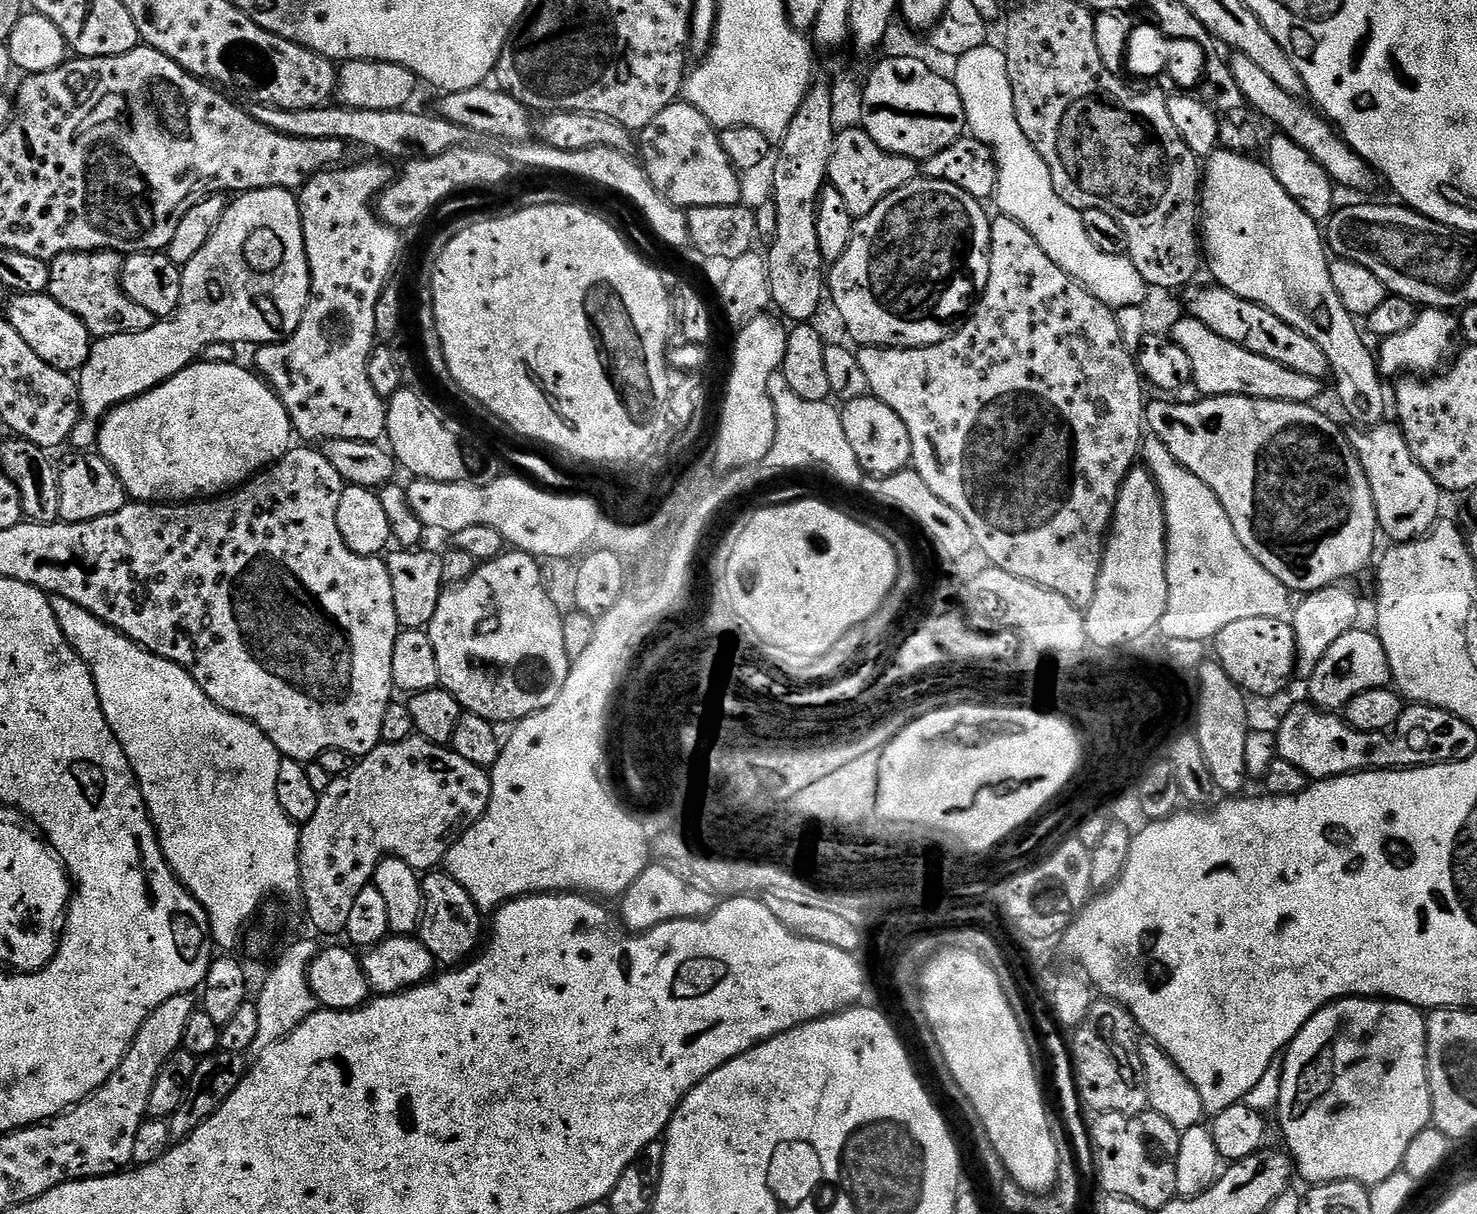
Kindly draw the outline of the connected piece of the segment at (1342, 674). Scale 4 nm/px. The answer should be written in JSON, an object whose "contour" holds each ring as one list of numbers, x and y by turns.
{"contour":[[1357,626,1351,632,1342,634,1330,650,1326,650,1326,658,1318,662,1318,670,1306,682,1311,703,1325,710,1342,710,1358,694,1375,688,1387,688,1392,684,1390,662,1386,658,1386,650,1376,636,1375,631,1363,632]]}

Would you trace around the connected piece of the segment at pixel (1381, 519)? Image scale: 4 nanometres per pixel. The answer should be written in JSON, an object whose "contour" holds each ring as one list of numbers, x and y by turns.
{"contour":[[1399,423,1373,424,1367,430,1351,433,1350,439,1366,474,1366,482,1370,482,1379,531,1383,535,1385,532,1389,541,1398,544,1408,544,1411,540,1428,535,1442,516,1442,489,1436,485,1434,478,1430,478,1430,474,1426,474,1426,470,1422,470,1422,466,1418,466,1414,454,1410,454,1410,446]]}

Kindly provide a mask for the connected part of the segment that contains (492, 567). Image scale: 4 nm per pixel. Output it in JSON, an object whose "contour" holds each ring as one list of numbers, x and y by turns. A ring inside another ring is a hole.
{"contour":[[519,550,505,551,503,556,493,560,483,561,477,567,476,573,468,580,463,580,461,584,449,587,438,602,438,610,434,610,434,618,426,629,430,642,434,642,434,655,438,658,438,674,440,675,440,687,454,694,454,698,460,703,464,712,473,712,478,714,478,718,491,720,497,726,503,724,511,725,513,722,524,720,530,714,538,710,546,710,562,694,562,686,566,686,566,678,570,661,566,654,566,641,562,639,562,630,564,629,564,616,555,608,551,600,551,594,548,592,545,581,542,579,542,568,538,563,537,557,529,556,527,552]]}

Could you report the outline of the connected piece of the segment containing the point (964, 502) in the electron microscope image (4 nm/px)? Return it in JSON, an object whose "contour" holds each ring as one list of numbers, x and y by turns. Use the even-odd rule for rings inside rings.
{"contour":[[997,215,992,220,990,238,992,239,992,252,990,254,990,278,986,282,986,290,980,297,979,304,972,309,972,315,969,316,968,321,954,335,934,346,925,348,864,346,856,352,858,366,862,366,862,370,866,374,869,393,886,406,890,406,890,410,894,410,894,414,898,414,898,418,902,418,902,422,906,422,906,430,910,430,910,446,912,447,911,467,918,474,922,474,922,482,926,482,926,486,930,486,930,490,934,490,934,494,938,494,938,498,942,498,942,502,946,502,946,506,958,510,958,514,962,514,962,518,966,518,970,530,974,530,977,549,988,555,987,563,993,568,1006,570,1006,574,1014,574,1014,578,1026,578,1026,582,1034,582,1046,590,1054,590,1054,594,1062,594,1062,598,1066,598,1066,602,1070,602,1075,608,1086,610,1090,606,1090,602,1094,602,1094,590,1098,590,1098,574,1102,570,1104,546,1108,538,1108,529,1112,526,1112,515,1116,509,1118,494,1122,490,1122,482,1126,482,1132,469,1137,467,1136,455,1140,452,1140,439,1146,436,1146,399,1144,400,1146,384,1140,375,1139,368,1136,367,1133,353,1131,351,1128,353,1128,348,1124,345,1124,332,1120,329,1119,322,1116,321,1117,313,1113,309,1107,308,1102,302,1098,302,1098,298,1094,298,1094,294,1090,294,1077,280,1070,278,1070,274,1066,274,1066,270,1062,270,1062,266,1055,264,1050,258,1050,254,1044,253,1042,246,1038,246,1038,242,1034,242,1034,238,1030,238,1030,230,1026,230,1018,222,1014,222,1014,218]]}

